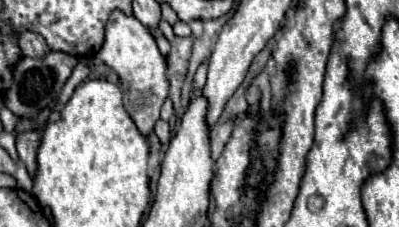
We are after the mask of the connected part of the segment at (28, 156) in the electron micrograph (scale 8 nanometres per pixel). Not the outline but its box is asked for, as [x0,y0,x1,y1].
[16,131,40,175]

